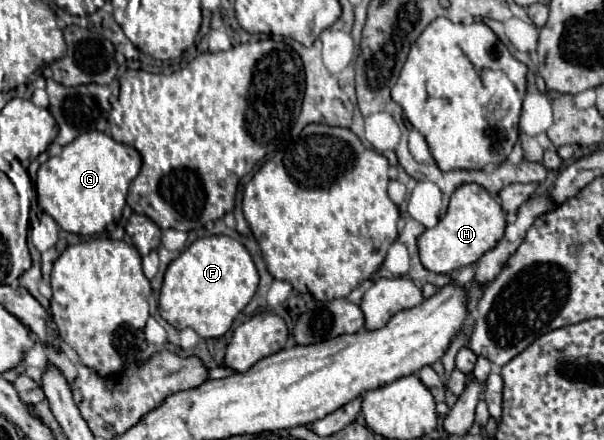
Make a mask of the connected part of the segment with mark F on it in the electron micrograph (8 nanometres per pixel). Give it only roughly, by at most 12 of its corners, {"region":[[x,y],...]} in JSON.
{"region":[[201,237],[169,263],[159,315],[223,337],[255,295],[243,243]]}

